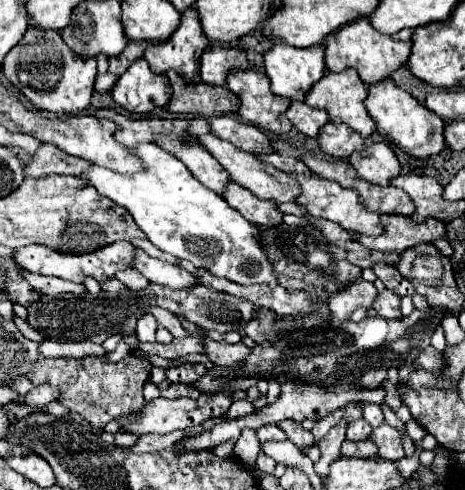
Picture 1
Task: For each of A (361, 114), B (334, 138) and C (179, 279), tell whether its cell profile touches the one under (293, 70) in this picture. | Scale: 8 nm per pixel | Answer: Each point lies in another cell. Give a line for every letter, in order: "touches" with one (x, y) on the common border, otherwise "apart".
A: touches (312, 86)
B: apart
C: apart

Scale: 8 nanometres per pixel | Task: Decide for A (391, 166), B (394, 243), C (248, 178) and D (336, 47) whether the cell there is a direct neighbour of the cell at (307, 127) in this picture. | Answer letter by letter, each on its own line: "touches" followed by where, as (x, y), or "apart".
A: apart
B: apart
C: apart
D: apart

